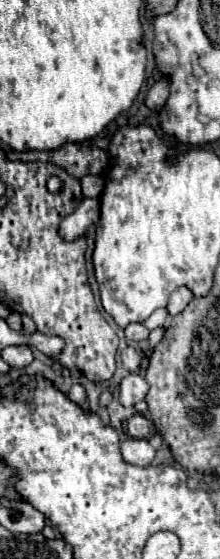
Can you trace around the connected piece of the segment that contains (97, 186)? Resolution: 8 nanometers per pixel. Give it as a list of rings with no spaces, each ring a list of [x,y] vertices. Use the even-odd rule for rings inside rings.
[[[87,175],[81,179],[80,182],[83,197],[88,198],[98,198],[105,186],[105,179],[103,177],[99,177],[97,180],[92,181],[90,175]]]

